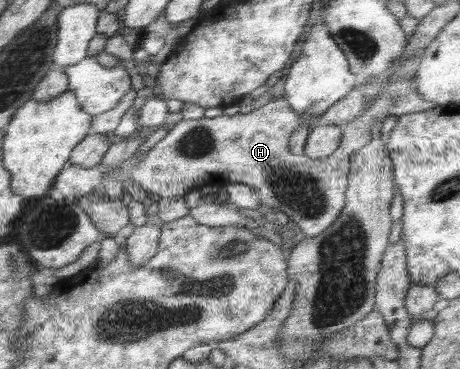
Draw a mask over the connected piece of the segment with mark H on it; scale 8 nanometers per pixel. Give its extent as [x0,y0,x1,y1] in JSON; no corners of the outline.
[112,50,437,238]

